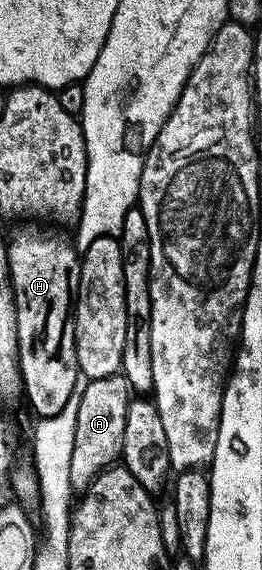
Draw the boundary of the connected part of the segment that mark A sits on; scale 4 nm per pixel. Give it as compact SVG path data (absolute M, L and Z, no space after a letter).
M121 374L89 380L77 411L77 432L73 434L72 457L69 461L69 478L75 490L87 485L120 459L125 438L125 410L133 393L127 387L127 379Z

